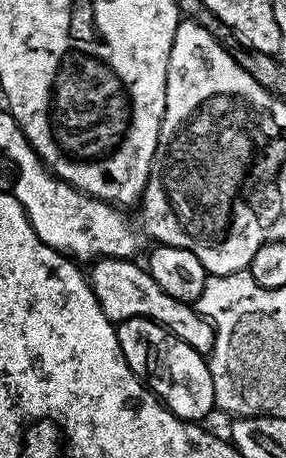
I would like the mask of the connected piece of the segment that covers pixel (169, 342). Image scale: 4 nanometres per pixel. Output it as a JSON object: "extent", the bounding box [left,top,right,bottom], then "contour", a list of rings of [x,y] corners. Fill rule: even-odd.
{"extent":[117,318,214,423],"contour":[[[132,318],[117,326],[119,348],[135,376],[141,379],[150,392],[168,410],[185,422],[200,423],[209,413],[214,413],[213,381],[208,361],[191,344],[179,340],[158,322],[146,318]]]}

